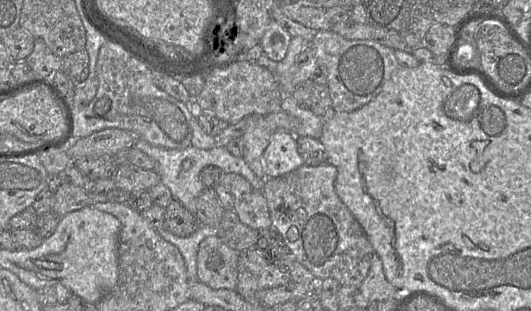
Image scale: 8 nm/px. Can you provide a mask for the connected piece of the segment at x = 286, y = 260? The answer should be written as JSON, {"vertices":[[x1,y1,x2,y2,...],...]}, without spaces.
{"vertices":[[275,227,260,229,256,246,267,261,290,273,296,259]]}

